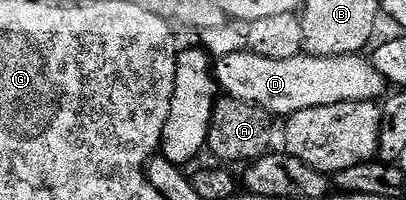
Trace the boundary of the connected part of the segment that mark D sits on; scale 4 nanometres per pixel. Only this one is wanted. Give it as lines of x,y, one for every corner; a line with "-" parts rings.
243,51
221,58
213,66
213,71
218,78
219,90
225,96
259,105
267,113
279,113
279,118
285,119
308,107
328,107
345,101
377,102
387,92
388,83
376,71
373,60
366,58
365,61
364,58
362,55
303,55
292,59
264,59
264,55

